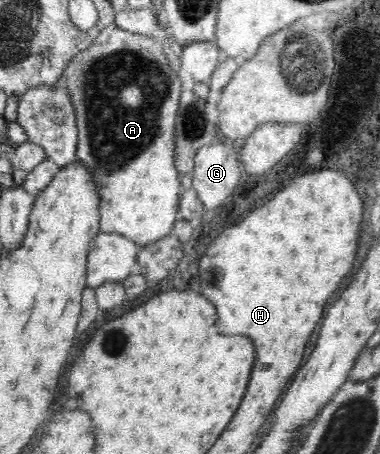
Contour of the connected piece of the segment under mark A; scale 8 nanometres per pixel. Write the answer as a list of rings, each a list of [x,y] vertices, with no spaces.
[[[114,24],[105,26],[90,48],[68,62],[63,84],[72,93],[76,111],[76,159],[82,159],[92,169],[96,189],[100,193],[100,231],[124,235],[138,246],[156,242],[170,234],[182,192],[173,151],[182,85],[160,41],[150,35],[122,30]]]

